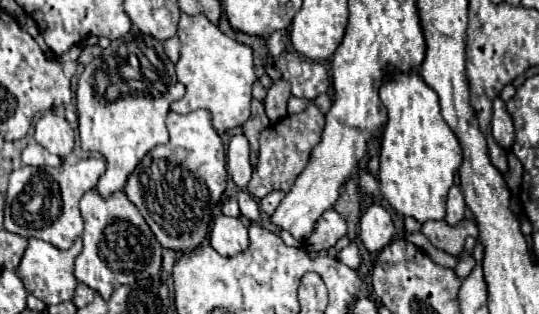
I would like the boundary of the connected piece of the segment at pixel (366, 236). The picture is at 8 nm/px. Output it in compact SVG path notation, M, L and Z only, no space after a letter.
M372 202L360 218L360 240L368 252L380 252L390 240L394 240L396 228L388 208L378 202Z

